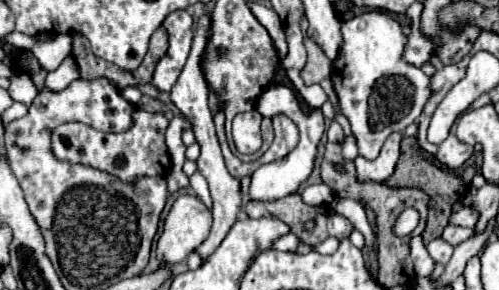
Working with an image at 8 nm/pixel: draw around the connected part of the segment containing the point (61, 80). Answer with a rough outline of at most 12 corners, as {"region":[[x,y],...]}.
{"region":[[73,56],[47,74],[45,86],[63,90],[77,78]]}

